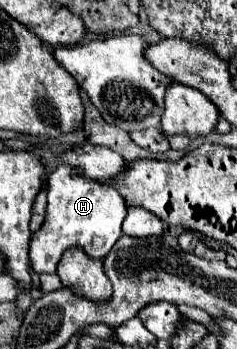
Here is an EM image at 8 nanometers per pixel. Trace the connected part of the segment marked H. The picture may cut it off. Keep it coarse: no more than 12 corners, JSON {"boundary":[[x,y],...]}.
{"boundary":[[60,163],[48,177],[36,273],[76,245],[102,259],[122,235],[126,201]]}

